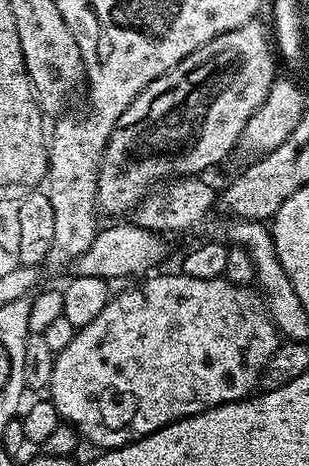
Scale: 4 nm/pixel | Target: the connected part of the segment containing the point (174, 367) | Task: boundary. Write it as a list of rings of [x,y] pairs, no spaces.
[[[185,274],[186,276],[154,276],[143,282],[139,288],[130,288],[127,292],[111,295],[108,306],[100,310],[100,314],[88,326],[75,331],[72,342],[64,346],[62,352],[54,358],[54,369],[48,387],[49,399],[54,401],[59,417],[69,424],[83,441],[95,444],[98,450],[122,448],[125,444],[150,436],[154,432],[173,424],[175,420],[186,420],[210,408],[221,404],[230,404],[234,400],[247,399],[258,388],[258,380],[262,377],[268,358],[277,350],[280,333],[271,320],[271,315],[263,297],[253,287],[245,284],[234,284],[228,279],[209,280],[206,274]]]

